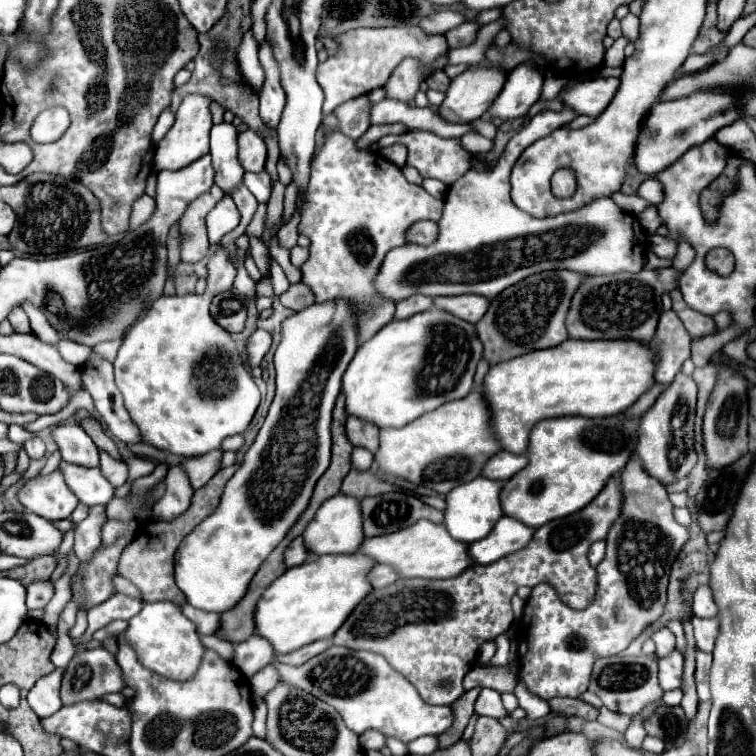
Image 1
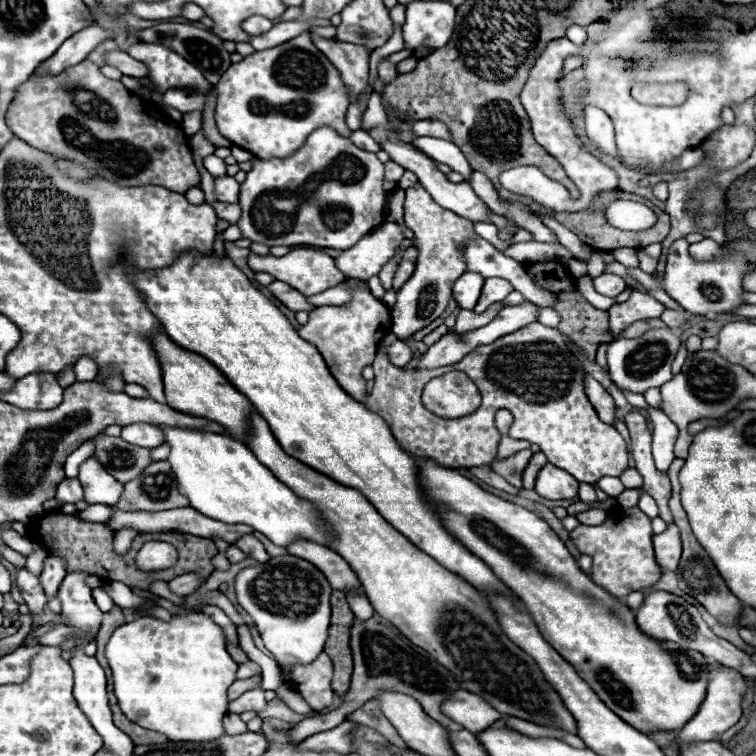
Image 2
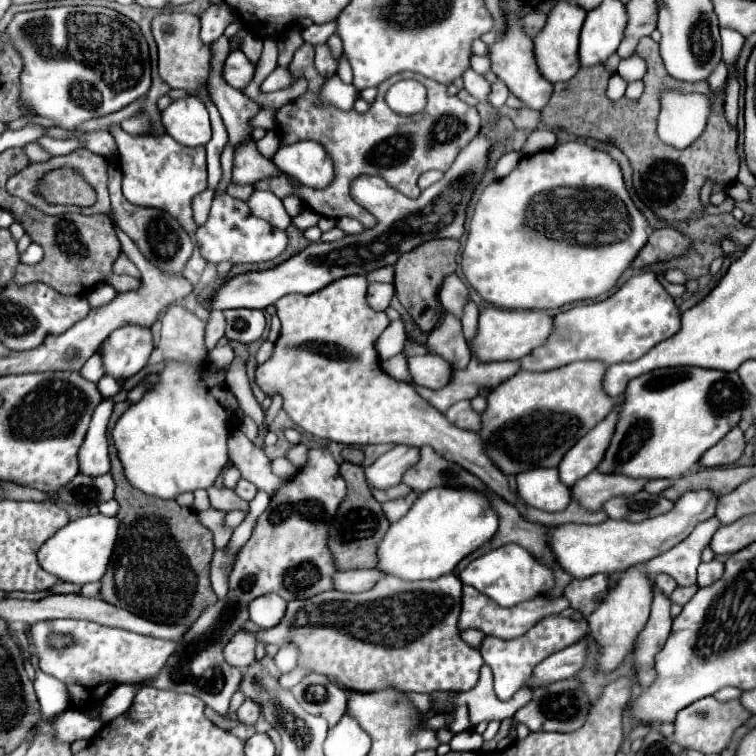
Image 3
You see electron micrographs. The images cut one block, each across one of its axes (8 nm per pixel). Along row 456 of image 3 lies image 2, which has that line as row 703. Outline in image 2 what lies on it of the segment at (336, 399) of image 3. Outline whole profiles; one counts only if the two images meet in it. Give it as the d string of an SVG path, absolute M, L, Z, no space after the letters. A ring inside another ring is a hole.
M466 690L454 692L452 698L444 702L444 714L474 734L502 718L502 714L496 712L484 698Z

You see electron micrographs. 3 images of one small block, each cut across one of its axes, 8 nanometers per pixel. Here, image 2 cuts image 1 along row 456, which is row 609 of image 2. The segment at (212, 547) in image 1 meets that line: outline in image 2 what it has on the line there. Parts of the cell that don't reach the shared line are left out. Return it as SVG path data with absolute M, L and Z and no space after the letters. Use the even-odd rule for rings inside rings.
M276 556L270 558L264 564L242 568L234 580L234 590L238 604L254 618L260 636L266 644L266 648L276 656L280 666L288 664L308 664L318 658L318 654L324 650L324 642L328 638L328 624L330 624L330 592L332 586L328 584L326 576L310 562L298 558L298 556Z

